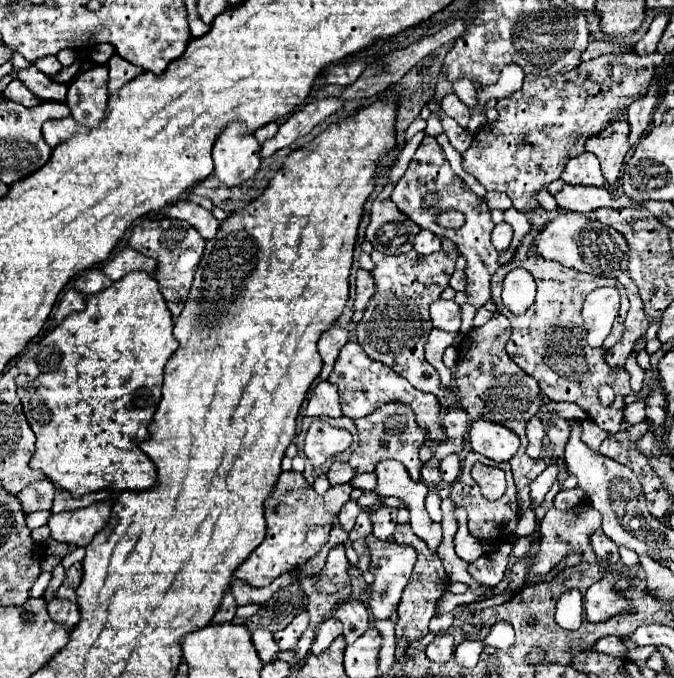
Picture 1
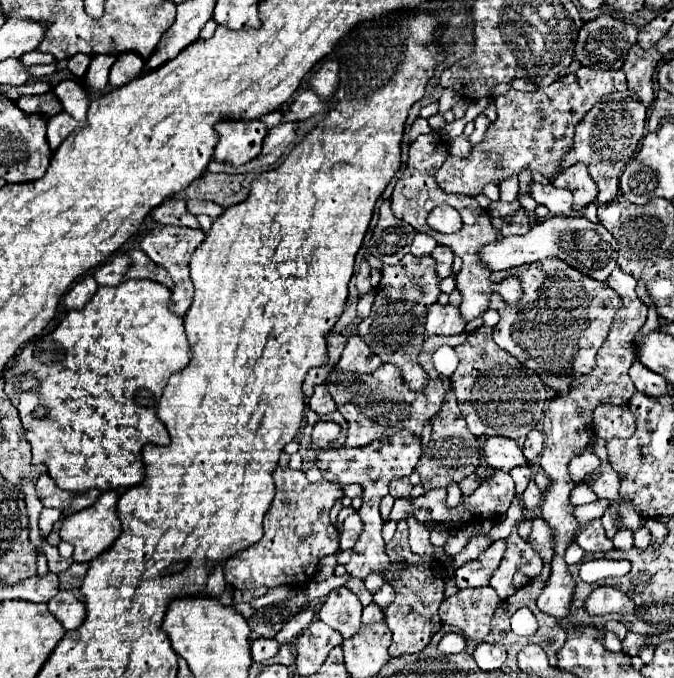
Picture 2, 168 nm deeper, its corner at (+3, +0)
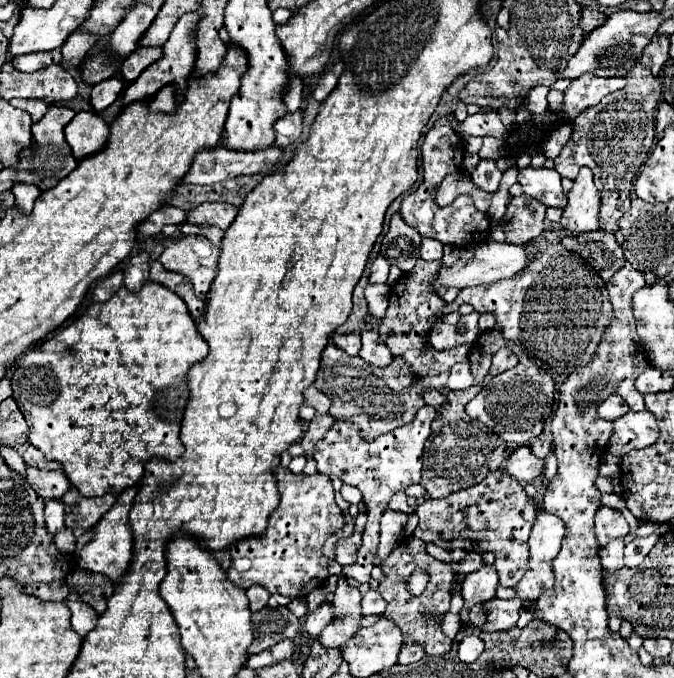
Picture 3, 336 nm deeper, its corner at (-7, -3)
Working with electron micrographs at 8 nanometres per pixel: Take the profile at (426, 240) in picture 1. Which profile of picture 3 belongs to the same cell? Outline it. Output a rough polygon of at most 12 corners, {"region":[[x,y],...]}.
{"region":[[424,238],[420,258],[426,262],[442,260],[442,242]]}

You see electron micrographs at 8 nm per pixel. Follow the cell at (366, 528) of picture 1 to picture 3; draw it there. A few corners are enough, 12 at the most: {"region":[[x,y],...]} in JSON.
{"region":[[366,514],[356,516],[352,536],[336,542],[338,564],[356,564]]}

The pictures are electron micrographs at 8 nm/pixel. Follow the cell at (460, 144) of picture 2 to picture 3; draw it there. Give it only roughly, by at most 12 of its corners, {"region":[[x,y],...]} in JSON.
{"region":[[480,160],[470,180],[496,192],[502,178],[496,164]]}

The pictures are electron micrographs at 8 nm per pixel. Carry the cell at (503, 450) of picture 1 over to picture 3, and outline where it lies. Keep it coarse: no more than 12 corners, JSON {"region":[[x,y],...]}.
{"region":[[528,446],[506,460],[506,472],[528,484],[544,470]]}

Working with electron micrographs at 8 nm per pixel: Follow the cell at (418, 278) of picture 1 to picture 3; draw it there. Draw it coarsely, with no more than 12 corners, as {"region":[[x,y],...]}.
{"region":[[416,262],[390,292],[380,336],[394,356],[422,348],[446,304],[442,262]]}

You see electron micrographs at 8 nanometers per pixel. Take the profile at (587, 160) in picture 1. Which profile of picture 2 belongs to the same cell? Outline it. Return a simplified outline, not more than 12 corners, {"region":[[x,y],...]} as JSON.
{"region":[[584,163],[568,167],[552,185],[574,193],[576,209],[592,203],[598,185]]}

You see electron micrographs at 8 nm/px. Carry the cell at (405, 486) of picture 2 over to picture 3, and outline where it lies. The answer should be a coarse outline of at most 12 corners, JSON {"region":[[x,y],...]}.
{"region":[[404,490],[394,494],[388,504],[391,510],[412,514]]}

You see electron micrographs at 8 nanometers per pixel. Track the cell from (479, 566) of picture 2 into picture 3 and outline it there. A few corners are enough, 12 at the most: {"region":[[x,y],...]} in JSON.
{"region":[[490,564],[462,582],[464,608],[494,598],[498,574]]}

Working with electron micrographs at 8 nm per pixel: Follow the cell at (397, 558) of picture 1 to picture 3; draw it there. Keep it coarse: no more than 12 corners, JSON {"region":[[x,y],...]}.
{"region":[[436,410],[372,442],[336,420],[314,446],[320,474],[362,492],[368,522],[346,578],[370,582],[380,516],[420,482]]}

